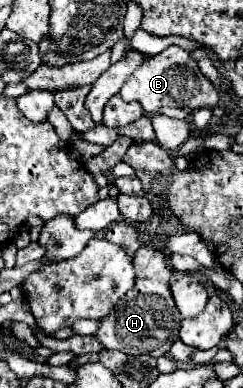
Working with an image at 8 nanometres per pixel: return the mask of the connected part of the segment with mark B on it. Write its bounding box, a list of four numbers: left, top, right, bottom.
[121,46,219,114]

